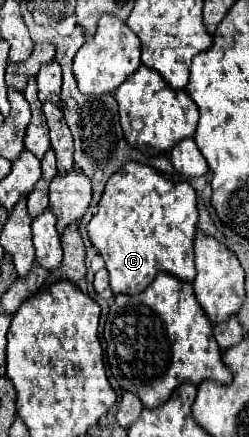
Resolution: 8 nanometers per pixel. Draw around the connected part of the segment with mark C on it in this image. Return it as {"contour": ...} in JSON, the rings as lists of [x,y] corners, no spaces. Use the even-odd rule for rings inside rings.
{"contour":[[[136,161],[126,163],[118,173],[114,173],[108,179],[104,195],[98,203],[98,213],[88,223],[90,241],[106,261],[112,291],[116,295],[118,293],[124,293],[124,295],[142,293],[160,271],[166,271],[184,281],[194,281],[196,269],[194,269],[192,243],[194,243],[194,235],[196,235],[196,221],[198,221],[196,191],[192,189],[192,185],[188,181],[172,183],[172,181],[164,179],[152,167],[140,165]]]}

